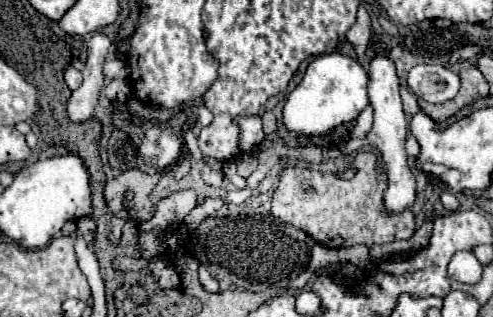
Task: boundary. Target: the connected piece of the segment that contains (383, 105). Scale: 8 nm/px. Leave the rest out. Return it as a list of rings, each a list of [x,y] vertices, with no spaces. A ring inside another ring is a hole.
[[[375,53],[369,65],[369,101],[371,107],[375,111],[375,121],[371,131],[367,133],[367,137],[363,139],[351,139],[347,143],[347,147],[343,149],[345,153],[351,151],[351,147],[365,147],[371,145],[379,151],[381,161],[383,161],[383,169],[387,173],[387,189],[383,195],[383,205],[387,213],[403,213],[407,209],[413,209],[415,205],[415,175],[407,163],[407,151],[405,151],[405,139],[407,139],[407,119],[401,107],[401,95],[399,95],[399,77],[395,71],[395,63],[383,55],[383,53]]]

